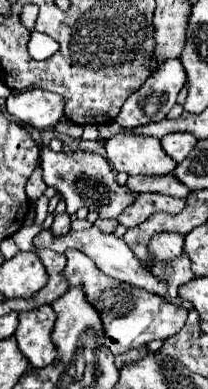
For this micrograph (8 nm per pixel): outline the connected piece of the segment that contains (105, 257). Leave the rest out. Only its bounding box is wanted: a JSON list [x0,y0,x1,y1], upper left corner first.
[33,227,191,309]

